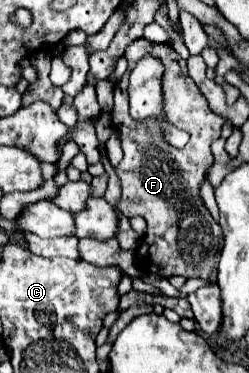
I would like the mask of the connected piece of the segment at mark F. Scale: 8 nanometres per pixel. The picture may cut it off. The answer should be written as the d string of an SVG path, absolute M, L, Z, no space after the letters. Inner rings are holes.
M137 38L133 40L127 48L125 48L125 58L129 62L129 68L125 72L125 76L115 84L115 106L111 112L111 120L113 126L119 128L119 136L123 142L123 160L117 166L117 176L121 180L121 200L119 200L119 210L125 216L143 216L147 220L147 236L143 238L141 246L137 248L137 262L141 262L139 266L145 272L153 272L159 276L185 276L185 278L205 278L205 280L215 280L217 278L217 258L221 252L221 226L211 218L209 210L205 208L203 200L199 198L199 188L207 178L207 170L213 166L213 154L211 154L211 142L219 138L221 134L221 126L227 122L227 118L215 114L209 108L207 98L201 94L201 90L197 88L197 84L193 82L193 78L187 72L187 64L185 60L169 46L169 44L157 44L157 42L149 42L145 38ZM143 56L159 56L165 72L161 78L161 88L163 94L163 104L166 120L179 130L189 132L191 140L183 146L183 148L175 148L163 138L163 134L159 128L158 122L154 118L147 118L143 122L135 122L129 116L129 74L135 68L135 64L143 58Z

